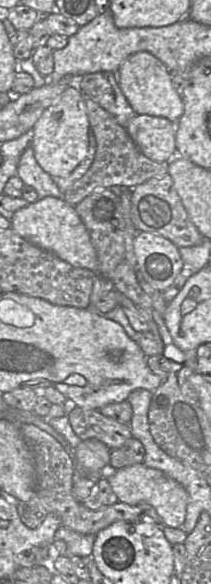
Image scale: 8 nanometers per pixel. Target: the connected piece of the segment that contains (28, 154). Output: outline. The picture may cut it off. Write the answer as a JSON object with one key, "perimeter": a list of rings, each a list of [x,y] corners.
{"perimeter":[[[31,146],[22,153],[17,174],[24,184],[33,187],[39,198],[48,196],[64,198],[64,193],[55,184],[53,178],[46,173],[37,163],[34,150]]]}

